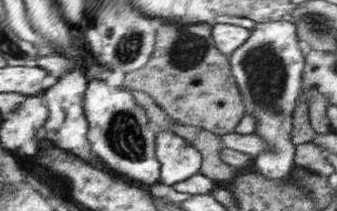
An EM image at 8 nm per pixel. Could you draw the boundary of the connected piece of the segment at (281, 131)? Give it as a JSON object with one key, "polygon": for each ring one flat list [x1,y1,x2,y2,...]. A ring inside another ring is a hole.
{"polygon":[[276,21,276,22,256,22,254,24,254,28,250,31,251,36,247,39,246,42,240,46,239,49,237,49,234,53,231,53,229,57,231,58,231,68,232,68,232,74,235,77,236,82,239,84,239,91,243,98,243,106,247,107,248,116,252,116,254,120,256,120,256,129,252,132,254,136,260,136,266,144,268,144,268,149,266,151,260,151,258,155,254,157,254,169,259,171,260,174,263,174,267,176,269,179,282,179,282,177,286,177,286,175,291,172,291,169,293,168,293,152,295,149,295,145,292,144,290,141,290,130,292,130,292,111,294,110,294,102,296,101,296,98,298,98,298,92,300,92,300,82,302,82,302,79,300,79,300,76,302,74,303,70,303,59,302,54,297,46,297,40,298,36,296,36,296,26,292,24,292,22,288,21]]}

